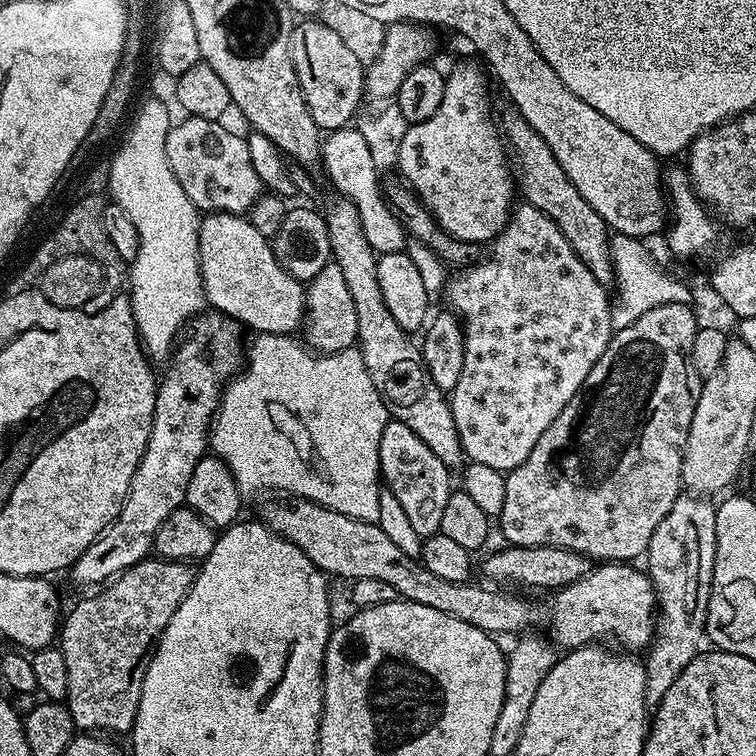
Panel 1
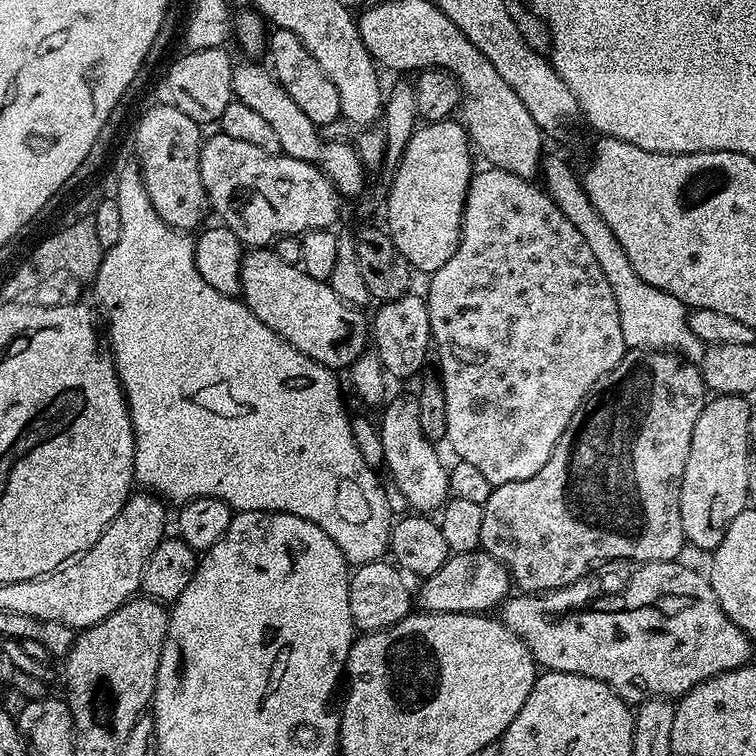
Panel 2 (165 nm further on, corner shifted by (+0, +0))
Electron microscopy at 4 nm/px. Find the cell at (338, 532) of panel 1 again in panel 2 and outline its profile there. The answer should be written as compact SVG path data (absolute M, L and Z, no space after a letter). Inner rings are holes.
M676 560L666 562L650 562L641 564L631 569L629 576L619 576L616 570L604 570L599 574L584 576L578 582L567 584L561 588L555 588L549 592L537 592L535 594L512 594L504 601L498 612L498 619L513 632L532 651L537 665L549 672L569 672L570 674L582 674L586 678L594 678L598 682L606 682L610 690L617 692L629 705L639 706L646 700L657 698L679 698L687 694L691 688L702 682L717 676L719 672L729 672L735 668L741 668L753 659L753 641L722 610L718 598L714 594L712 585L708 583L707 575L695 572L692 568L680 564Z

